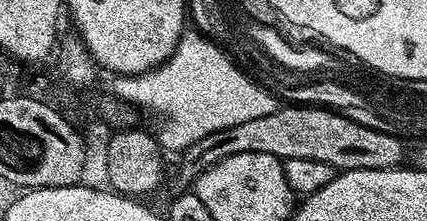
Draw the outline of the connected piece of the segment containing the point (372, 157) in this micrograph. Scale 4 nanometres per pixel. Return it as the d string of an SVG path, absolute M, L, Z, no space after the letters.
M283 105L278 111L269 113L269 117L256 117L242 125L229 125L229 129L209 133L201 137L201 141L189 145L178 156L179 172L175 175L175 183L179 189L190 188L202 171L217 161L225 161L225 157L233 157L233 153L269 153L281 160L305 157L312 161L325 161L325 165L333 165L336 172L389 169L404 162L403 143L400 136L359 124L342 110L330 106Z

